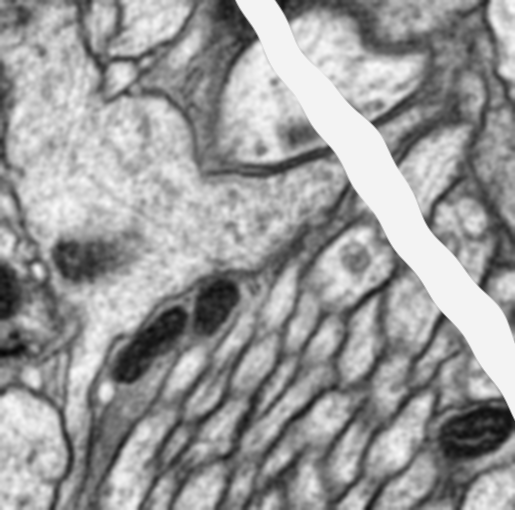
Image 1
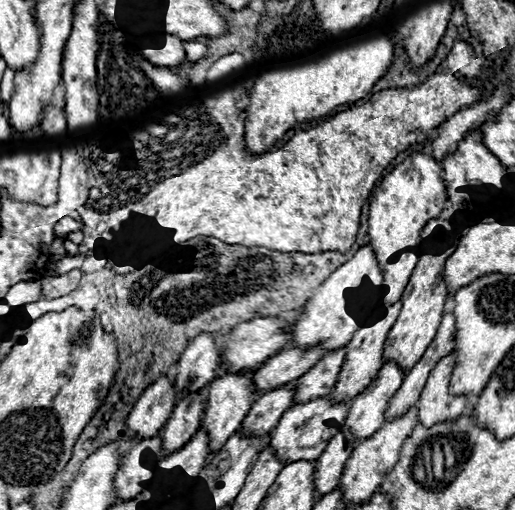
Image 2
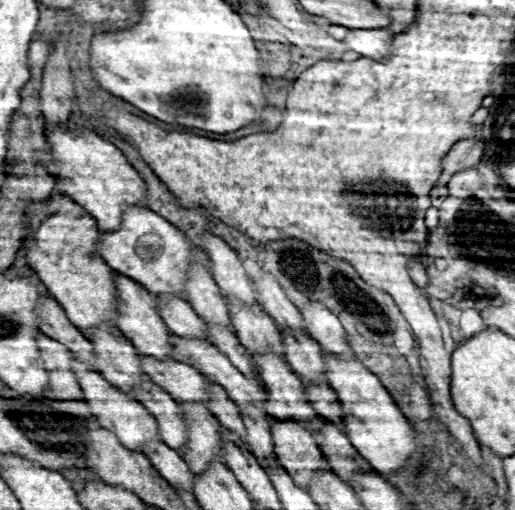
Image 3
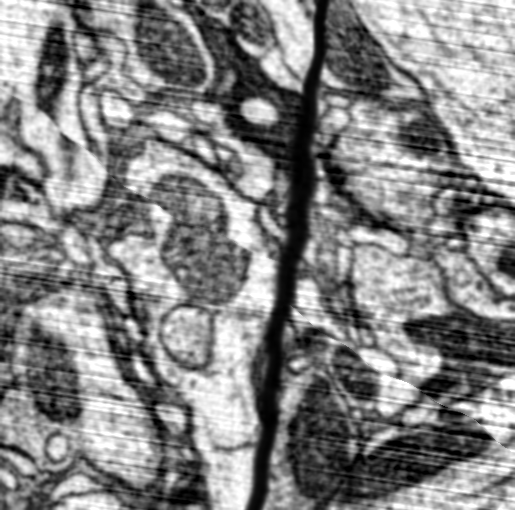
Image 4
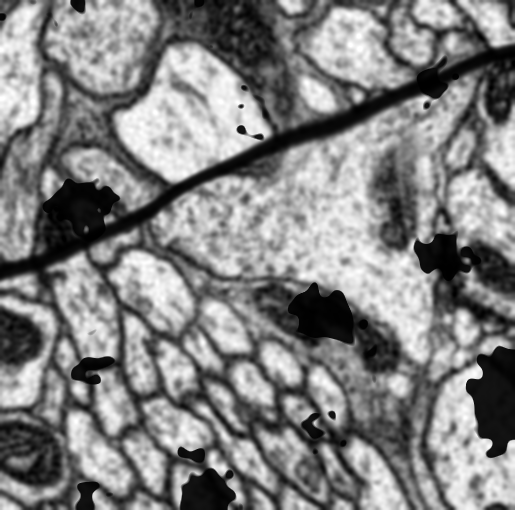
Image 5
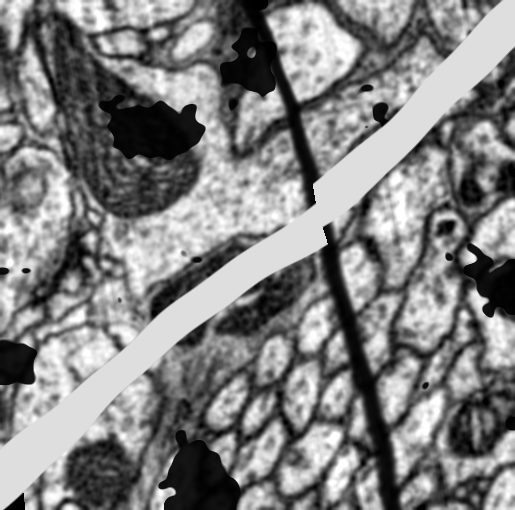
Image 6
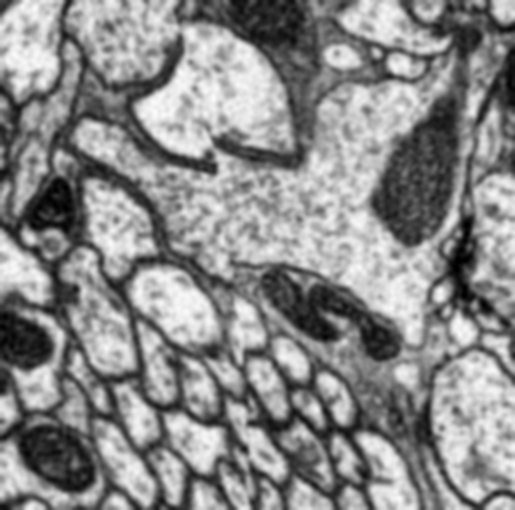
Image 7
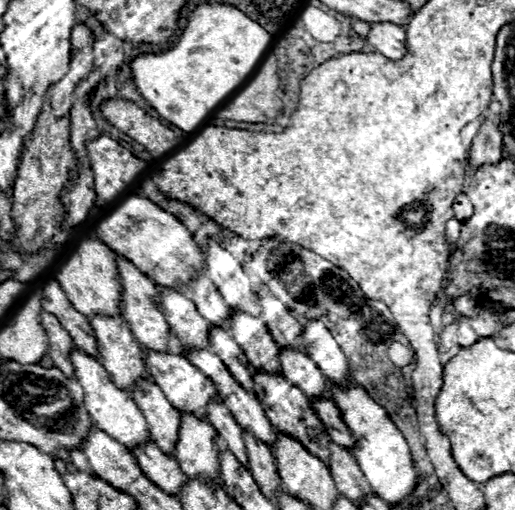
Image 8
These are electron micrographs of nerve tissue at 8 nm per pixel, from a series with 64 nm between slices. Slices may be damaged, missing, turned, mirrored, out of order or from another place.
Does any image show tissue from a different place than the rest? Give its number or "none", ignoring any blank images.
4

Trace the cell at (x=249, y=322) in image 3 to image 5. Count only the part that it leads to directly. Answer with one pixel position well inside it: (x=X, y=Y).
(x=247, y=380)

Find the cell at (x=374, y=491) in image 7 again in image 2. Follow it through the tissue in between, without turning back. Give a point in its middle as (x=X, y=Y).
(x=92, y=491)

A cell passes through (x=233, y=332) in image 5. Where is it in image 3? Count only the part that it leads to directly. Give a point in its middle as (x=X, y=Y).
(x=225, y=264)

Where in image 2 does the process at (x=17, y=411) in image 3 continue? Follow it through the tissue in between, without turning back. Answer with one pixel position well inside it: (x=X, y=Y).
(x=435, y=474)

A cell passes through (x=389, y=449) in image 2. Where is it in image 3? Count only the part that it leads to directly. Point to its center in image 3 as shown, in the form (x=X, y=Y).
(x=113, y=409)

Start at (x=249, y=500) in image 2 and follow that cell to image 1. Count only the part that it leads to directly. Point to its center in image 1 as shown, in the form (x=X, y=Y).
(x=282, y=455)

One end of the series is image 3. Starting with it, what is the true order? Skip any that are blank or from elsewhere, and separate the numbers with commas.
3, 1, 8, 5, 7, 6, 2

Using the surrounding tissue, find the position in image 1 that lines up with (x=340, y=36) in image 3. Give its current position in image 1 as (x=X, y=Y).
(x=146, y=66)

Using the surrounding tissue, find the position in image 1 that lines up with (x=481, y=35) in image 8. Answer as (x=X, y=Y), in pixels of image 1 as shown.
(x=28, y=77)

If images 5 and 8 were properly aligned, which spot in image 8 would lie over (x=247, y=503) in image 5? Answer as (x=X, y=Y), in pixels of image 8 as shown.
(x=252, y=466)

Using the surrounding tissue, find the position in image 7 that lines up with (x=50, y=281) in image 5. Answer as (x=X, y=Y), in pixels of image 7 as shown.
(x=54, y=287)

